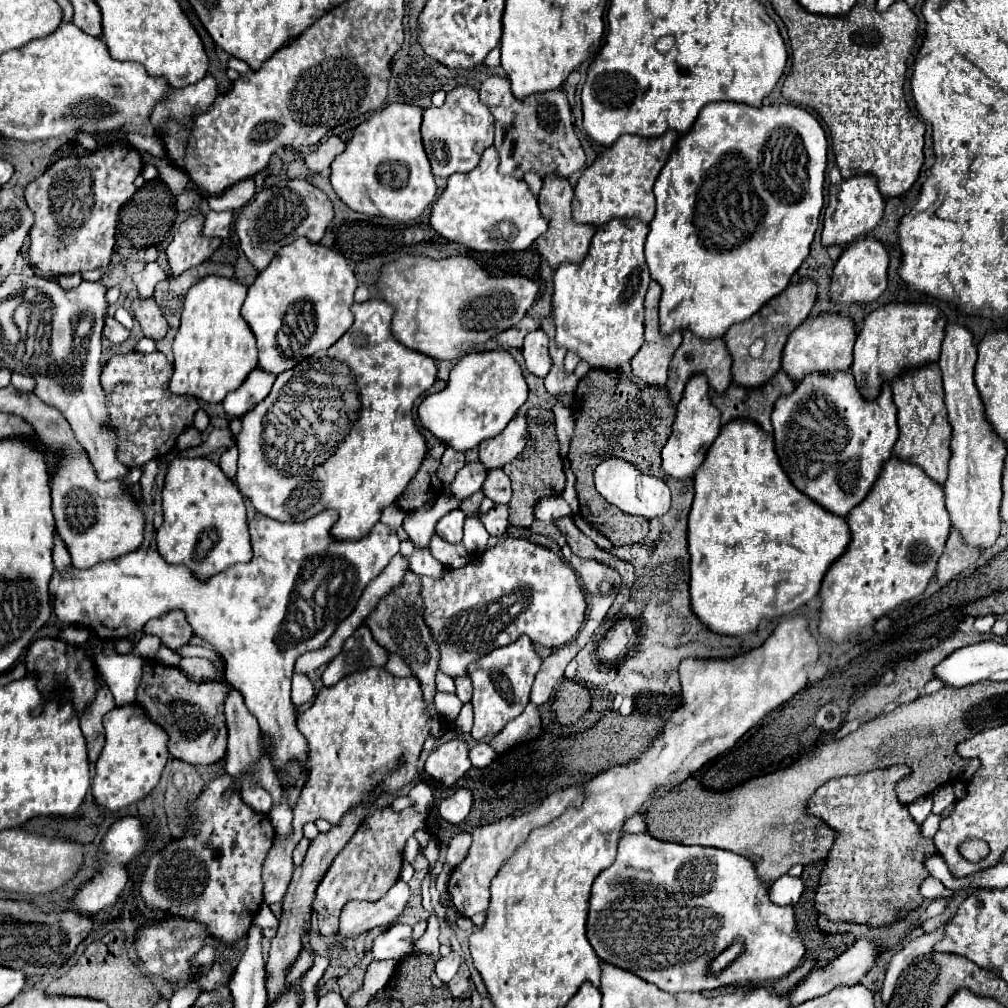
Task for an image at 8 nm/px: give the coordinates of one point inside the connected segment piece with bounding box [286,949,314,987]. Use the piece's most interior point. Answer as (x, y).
(305, 960)

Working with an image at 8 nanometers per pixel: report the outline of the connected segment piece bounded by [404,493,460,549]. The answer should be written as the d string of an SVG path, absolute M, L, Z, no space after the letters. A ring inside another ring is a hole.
M446 493L434 501L428 501L422 509L416 509L414 513L406 513L406 517L404 517L404 529L408 533L408 539L420 549L426 549L430 545L436 521L446 511L460 507L460 501L452 495L446 495Z

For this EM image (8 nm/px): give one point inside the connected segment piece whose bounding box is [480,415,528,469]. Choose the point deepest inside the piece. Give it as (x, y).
(496, 452)

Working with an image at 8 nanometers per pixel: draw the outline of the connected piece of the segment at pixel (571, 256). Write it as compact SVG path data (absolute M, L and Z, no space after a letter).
M546 175L544 185L542 185L540 193L538 193L538 205L540 205L542 215L550 223L548 223L548 231L536 239L536 245L538 245L540 255L550 263L552 269L556 269L562 261L578 263L580 259L584 259L586 253L588 253L592 235L596 231L592 225L574 223L574 219L572 219L572 197L574 197L574 187L570 185L570 181L566 177Z

